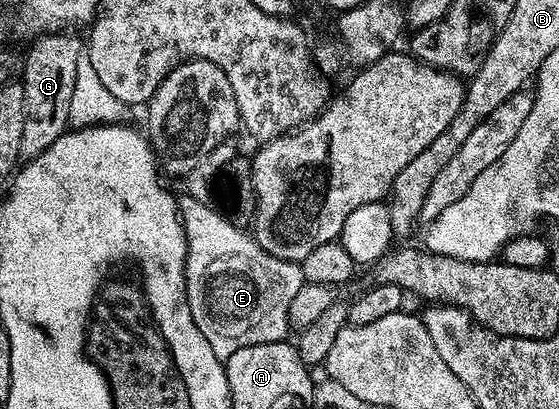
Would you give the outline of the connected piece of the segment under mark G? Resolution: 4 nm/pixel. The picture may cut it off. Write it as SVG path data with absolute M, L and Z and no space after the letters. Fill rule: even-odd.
M69 30L39 35L33 40L30 51L25 52L26 68L20 77L24 89L24 134L20 137L20 156L23 160L35 159L52 141L66 134L70 118L68 105L72 101L72 85L76 81L76 61L83 54L84 43Z

